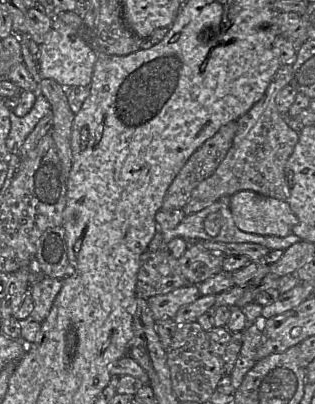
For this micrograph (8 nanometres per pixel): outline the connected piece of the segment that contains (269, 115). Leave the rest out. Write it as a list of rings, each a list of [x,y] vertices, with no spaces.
[[[292,65],[280,66],[263,97],[237,120],[237,131],[225,158],[215,172],[192,192],[182,208],[184,216],[201,211],[222,196],[249,190],[260,195],[286,201],[285,165],[299,139],[299,131],[288,125],[287,115],[277,110],[276,96],[290,84]]]

